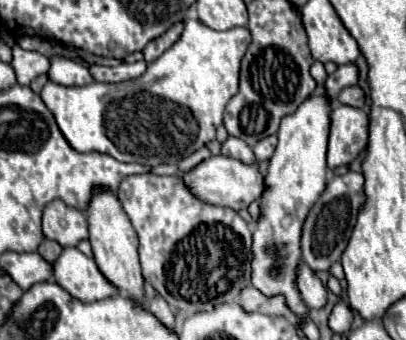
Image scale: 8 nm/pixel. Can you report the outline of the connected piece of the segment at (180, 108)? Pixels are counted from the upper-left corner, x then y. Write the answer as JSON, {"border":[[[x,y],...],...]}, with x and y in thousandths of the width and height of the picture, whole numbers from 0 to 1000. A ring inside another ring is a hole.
{"border":[[[456,53],[446,112],[406,153],[406,171],[397,165],[372,182],[352,224],[293,247],[224,241],[214,253],[150,253],[121,235],[101,265],[101,288],[131,329],[160,412],[190,447],[244,447],[293,476],[342,476],[362,488],[436,482],[436,465],[475,453],[530,406],[534,371],[549,365],[554,312],[584,276],[589,194],[613,129],[618,94],[608,82],[534,94],[485,53]]]}

